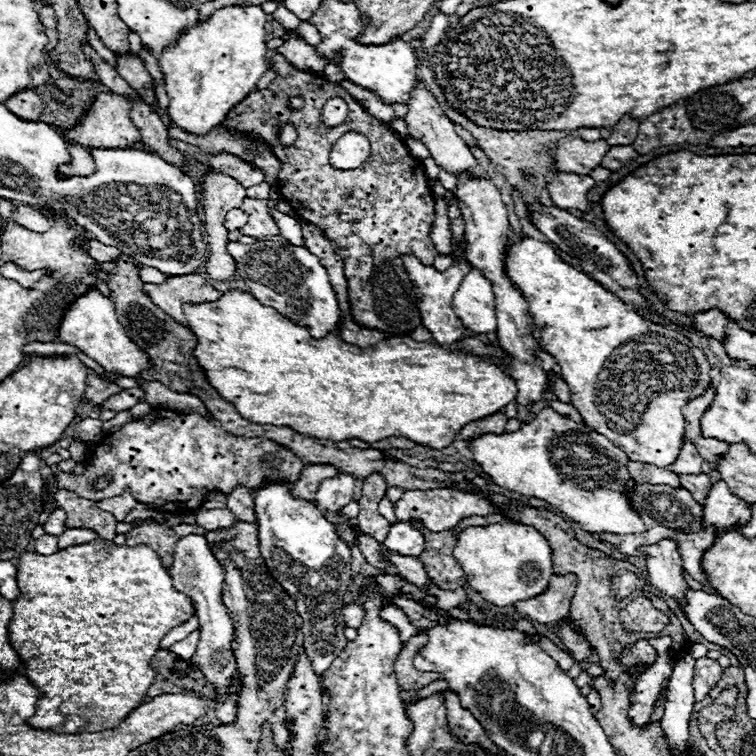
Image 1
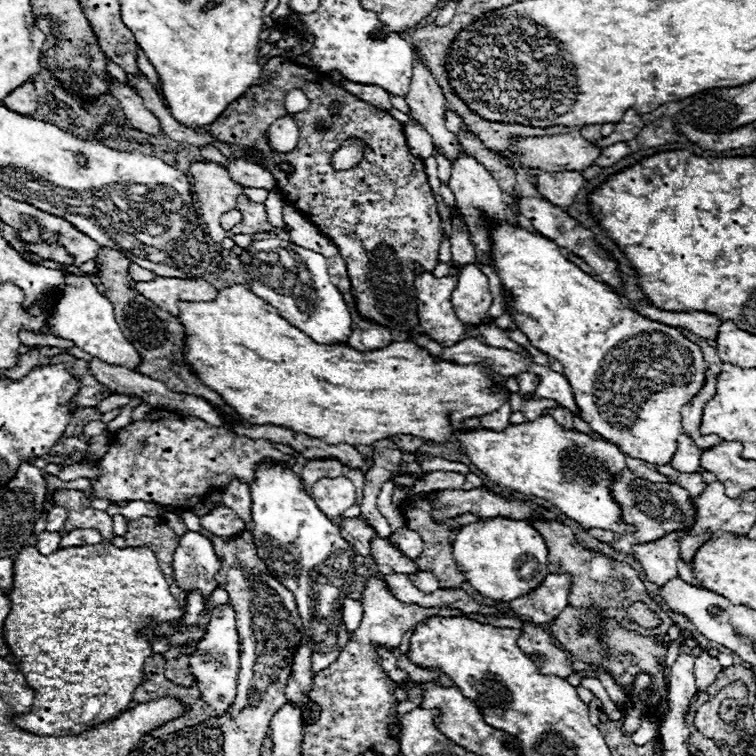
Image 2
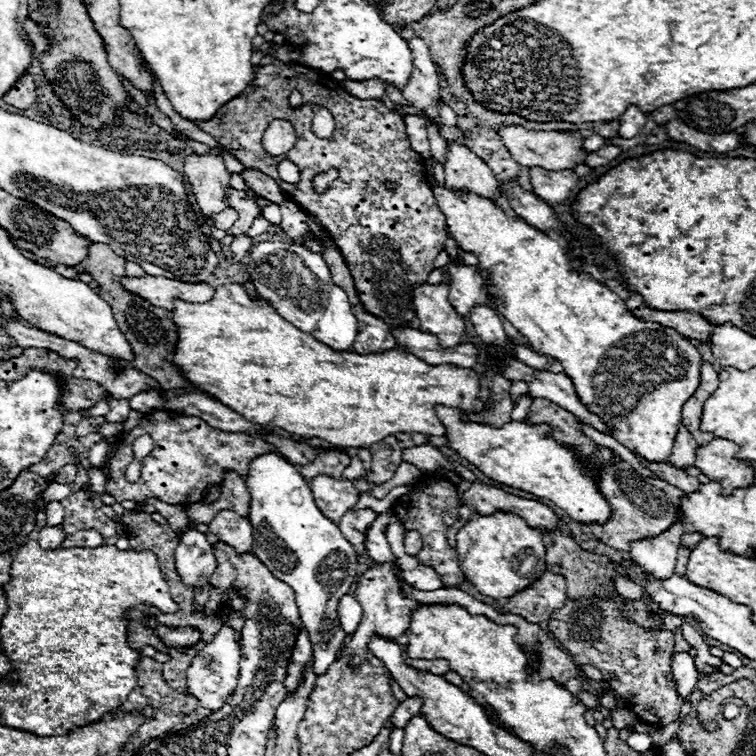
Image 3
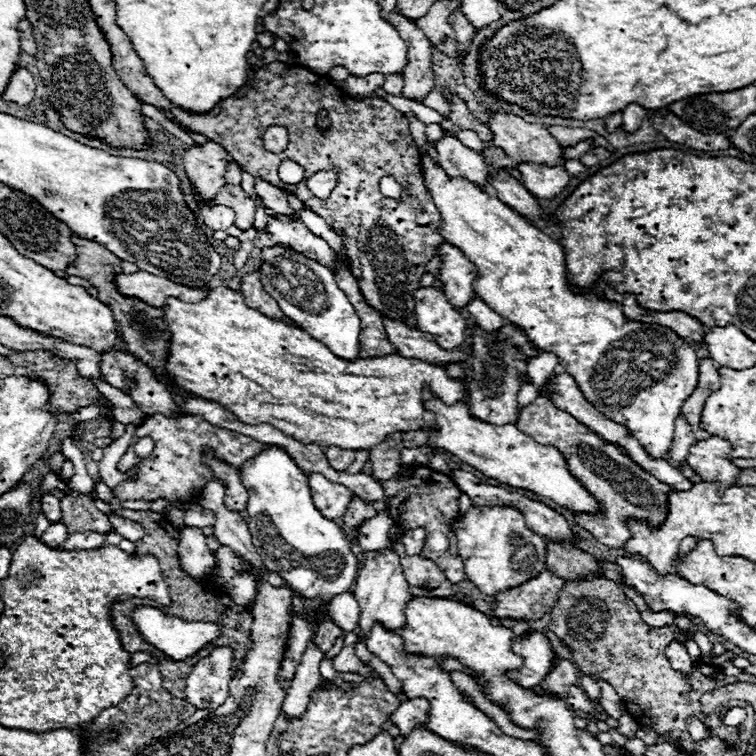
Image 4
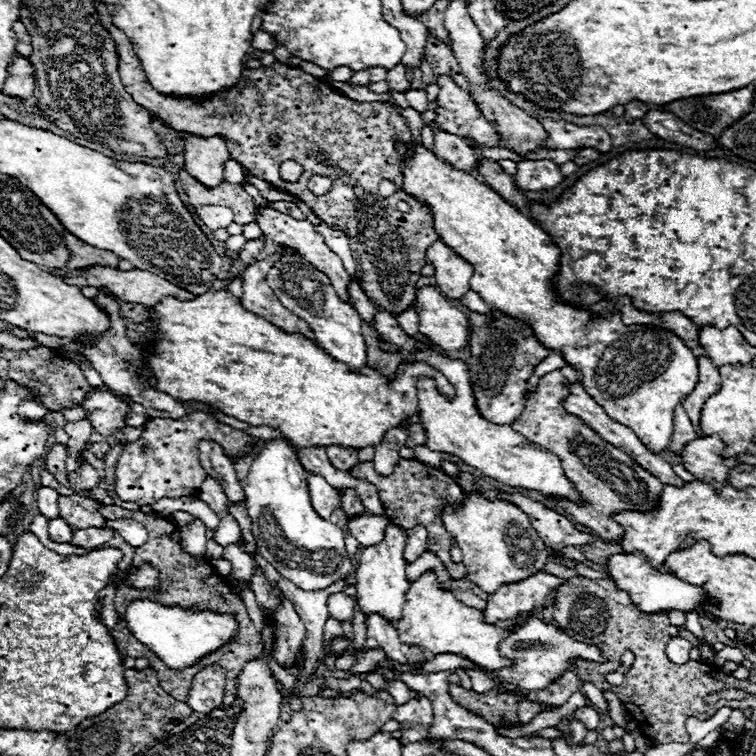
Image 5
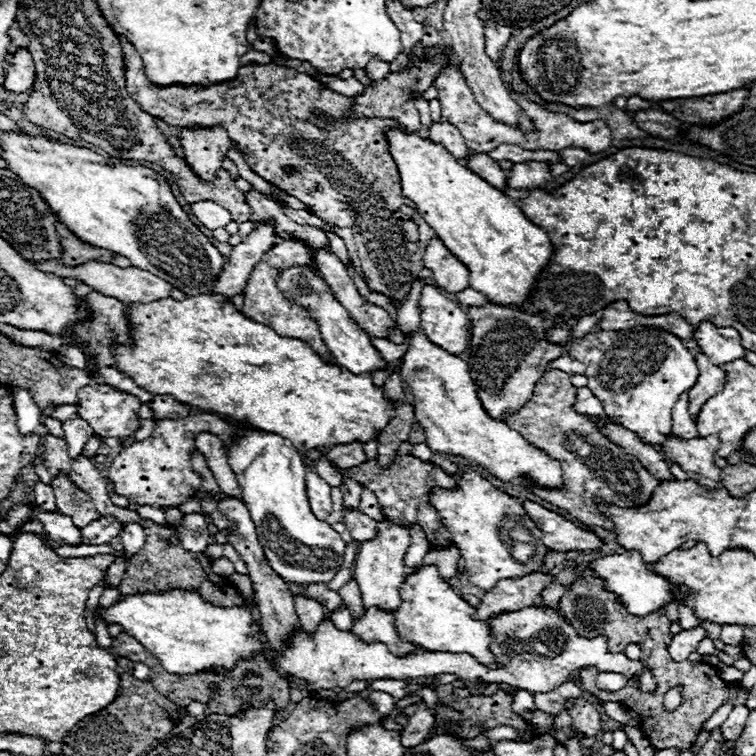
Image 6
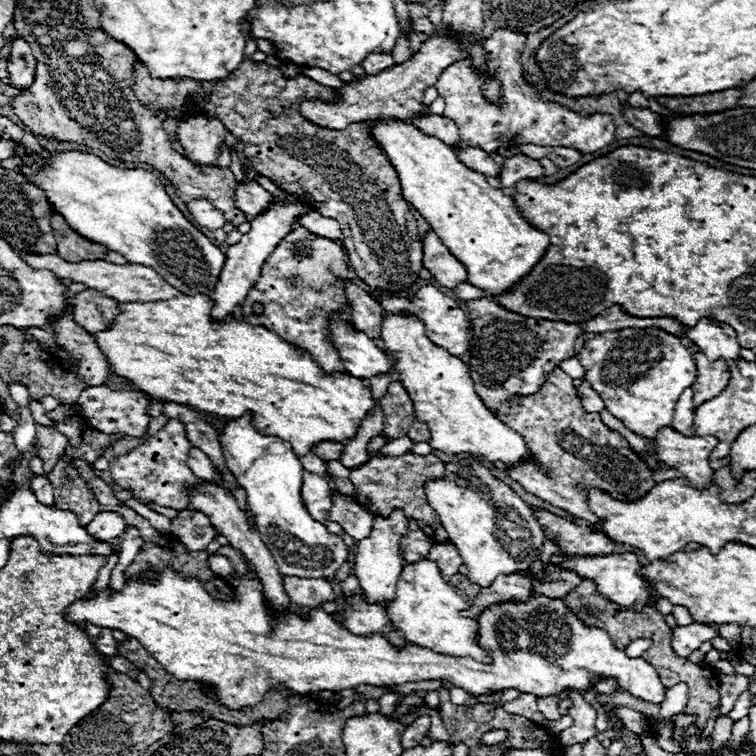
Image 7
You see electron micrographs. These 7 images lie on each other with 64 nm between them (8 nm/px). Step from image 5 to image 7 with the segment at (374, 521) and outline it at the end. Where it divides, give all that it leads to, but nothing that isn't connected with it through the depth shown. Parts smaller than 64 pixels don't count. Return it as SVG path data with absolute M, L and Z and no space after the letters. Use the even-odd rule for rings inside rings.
M340 492L330 494L332 500L332 510L328 520L338 522L348 536L354 540L362 540L370 534L372 530L372 514L364 512L350 496L344 496Z

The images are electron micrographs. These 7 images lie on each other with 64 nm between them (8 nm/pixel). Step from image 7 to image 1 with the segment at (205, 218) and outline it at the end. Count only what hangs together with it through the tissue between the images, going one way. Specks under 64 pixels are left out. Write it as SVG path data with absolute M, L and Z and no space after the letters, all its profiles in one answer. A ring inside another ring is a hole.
M234 208L232 212L226 214L226 218L224 218L224 228L228 228L228 230L238 230L240 226L246 224L246 220L248 220L246 212L242 212L240 208Z

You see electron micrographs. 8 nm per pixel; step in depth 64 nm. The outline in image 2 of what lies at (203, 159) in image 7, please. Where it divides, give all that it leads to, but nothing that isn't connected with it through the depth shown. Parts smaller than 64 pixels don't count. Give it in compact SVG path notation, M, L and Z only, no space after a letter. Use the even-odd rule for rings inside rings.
M192 162L188 170L194 186L192 192L198 198L208 236L220 244L226 238L226 230L220 226L220 216L236 208L236 196L242 192L242 188L218 162Z

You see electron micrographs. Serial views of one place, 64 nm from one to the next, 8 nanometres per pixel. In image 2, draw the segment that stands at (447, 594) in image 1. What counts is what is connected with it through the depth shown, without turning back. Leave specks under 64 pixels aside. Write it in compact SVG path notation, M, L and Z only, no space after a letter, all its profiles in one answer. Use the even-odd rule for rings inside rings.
M420 570L420 572L416 572L416 574L408 574L408 578L410 578L420 590L424 590L424 592L434 592L434 590L438 590L438 580L434 578L432 572Z

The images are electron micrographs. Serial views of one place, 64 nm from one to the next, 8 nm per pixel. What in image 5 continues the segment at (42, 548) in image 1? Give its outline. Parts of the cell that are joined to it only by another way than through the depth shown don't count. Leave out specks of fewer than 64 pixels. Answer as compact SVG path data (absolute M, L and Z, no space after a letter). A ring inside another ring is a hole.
M50 518L48 520L48 534L52 542L70 542L74 536L74 530L70 528L70 524L64 518Z

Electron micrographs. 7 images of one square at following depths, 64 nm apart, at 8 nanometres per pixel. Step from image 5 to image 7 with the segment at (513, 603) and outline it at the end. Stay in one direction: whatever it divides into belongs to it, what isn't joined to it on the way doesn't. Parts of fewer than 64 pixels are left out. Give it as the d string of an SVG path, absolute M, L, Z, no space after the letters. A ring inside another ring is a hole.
M498 576L490 586L480 588L478 596L474 598L474 604L468 610L462 610L460 614L466 618L476 618L488 604L500 602L500 600L526 600L528 594L534 592L532 588L532 580L524 578L524 576Z

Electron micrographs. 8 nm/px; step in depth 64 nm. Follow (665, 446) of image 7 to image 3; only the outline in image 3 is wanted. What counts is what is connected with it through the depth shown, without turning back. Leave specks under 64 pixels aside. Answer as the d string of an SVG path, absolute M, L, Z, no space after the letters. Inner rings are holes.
M714 438L712 442L708 444L700 444L696 448L696 460L694 460L694 466L704 474L708 476L710 480L722 484L722 490L728 490L732 492L734 488L746 488L746 486L752 486L754 484L754 470L752 466L744 466L738 458L734 458L736 454L736 444L732 444L730 440L724 440L724 438Z

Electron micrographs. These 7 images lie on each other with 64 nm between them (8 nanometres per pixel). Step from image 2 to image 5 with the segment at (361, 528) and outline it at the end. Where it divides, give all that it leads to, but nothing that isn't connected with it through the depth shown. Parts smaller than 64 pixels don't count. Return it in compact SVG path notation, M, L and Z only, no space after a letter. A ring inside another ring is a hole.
M344 488L344 496L342 496L342 510L348 516L360 516L364 514L364 506L358 500L358 492L354 488Z

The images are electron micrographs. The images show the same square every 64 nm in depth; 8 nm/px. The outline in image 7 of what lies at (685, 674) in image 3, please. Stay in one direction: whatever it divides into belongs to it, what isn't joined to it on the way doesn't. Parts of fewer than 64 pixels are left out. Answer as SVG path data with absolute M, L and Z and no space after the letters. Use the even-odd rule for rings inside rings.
M688 624L688 626L676 626L672 630L672 650L678 656L688 658L694 650L698 650L704 642L710 642L718 636L718 630L710 624Z

